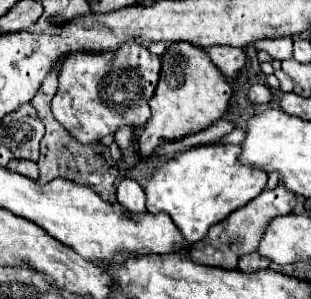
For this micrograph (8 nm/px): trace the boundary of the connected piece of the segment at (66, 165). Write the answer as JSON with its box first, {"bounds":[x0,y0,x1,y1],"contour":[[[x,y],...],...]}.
{"bounds":[31,58,119,202],"contour":[[[59,58],[53,64],[51,72],[47,74],[47,78],[39,86],[35,98],[31,100],[31,106],[35,106],[35,110],[39,114],[39,120],[45,124],[45,130],[47,130],[43,140],[41,140],[41,158],[37,162],[39,164],[39,172],[41,172],[39,182],[47,184],[53,178],[61,176],[61,178],[67,178],[71,182],[91,186],[105,202],[117,202],[115,182],[119,180],[119,164],[117,164],[117,160],[111,158],[109,148],[105,144],[101,144],[101,142],[87,144],[87,146],[83,146],[81,142],[75,142],[75,138],[71,138],[71,134],[67,134],[67,130],[63,130],[63,126],[59,126],[55,116],[51,114],[51,98],[55,96],[55,90],[57,90],[57,78],[59,78],[61,64],[63,64],[63,58]]]}

